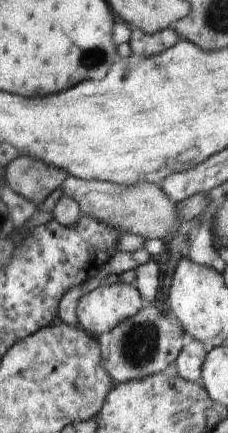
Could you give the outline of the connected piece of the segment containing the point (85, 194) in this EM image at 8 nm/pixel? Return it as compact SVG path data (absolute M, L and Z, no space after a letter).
M71 175L61 185L64 195L70 196L83 213L90 214L112 228L118 228L122 233L167 241L170 232L178 225L178 204L170 202L158 184L138 182L134 186L126 186L108 181L84 180Z

